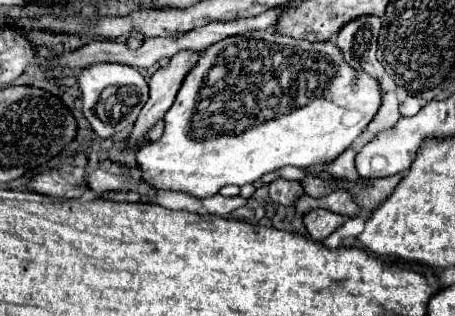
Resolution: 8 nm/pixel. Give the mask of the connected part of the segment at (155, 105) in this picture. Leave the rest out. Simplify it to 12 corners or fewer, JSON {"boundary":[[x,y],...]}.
{"boundary":[[180,51],[150,77],[144,105],[126,151],[172,107],[200,51]]}

